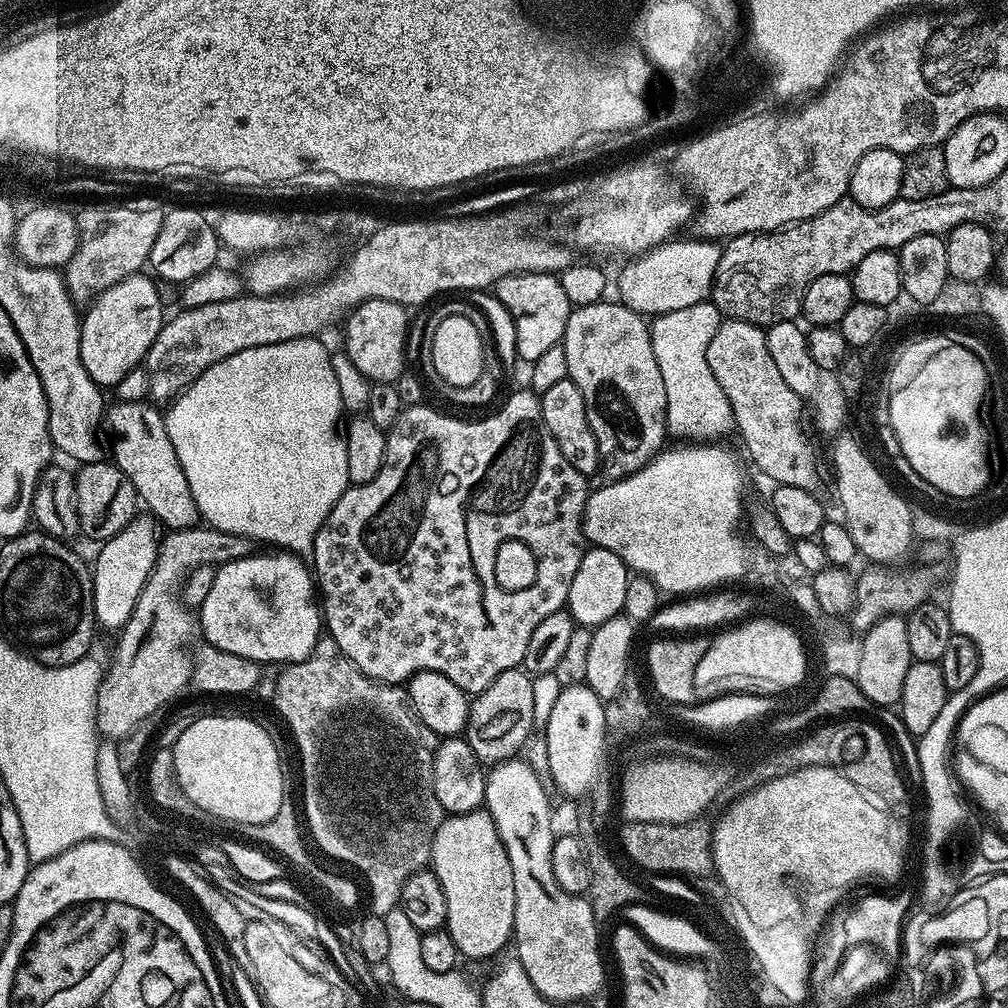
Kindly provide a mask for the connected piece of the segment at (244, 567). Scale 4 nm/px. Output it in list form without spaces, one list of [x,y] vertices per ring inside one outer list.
[[[287,550],[273,552],[273,556],[253,554],[216,568],[214,586],[210,586],[206,602],[202,602],[198,609],[198,628],[204,631],[203,639],[218,650],[238,654],[264,666],[287,666],[305,660],[314,650],[322,635],[322,608],[318,603],[318,592],[309,565],[299,555]]]

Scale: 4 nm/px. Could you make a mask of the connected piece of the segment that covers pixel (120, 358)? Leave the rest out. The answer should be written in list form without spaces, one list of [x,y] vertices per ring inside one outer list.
[[[144,275],[128,276],[108,288],[91,301],[89,308],[92,309],[83,313],[80,322],[82,366],[86,366],[86,374],[90,374],[92,381],[99,384],[101,389],[111,389],[122,382],[130,370],[145,363],[150,346],[166,323],[164,304],[156,289],[157,281],[151,275]]]

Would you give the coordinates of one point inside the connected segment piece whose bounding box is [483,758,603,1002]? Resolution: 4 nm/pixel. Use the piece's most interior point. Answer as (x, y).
(555, 933)

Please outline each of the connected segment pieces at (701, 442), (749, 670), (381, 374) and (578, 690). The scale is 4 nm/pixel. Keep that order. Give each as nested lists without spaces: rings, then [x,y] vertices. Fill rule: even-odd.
[[[663,372],[662,382],[666,386],[666,432],[669,437],[677,436],[677,441],[691,442],[696,446],[704,446],[709,442],[720,442],[724,435],[733,431],[736,419],[732,413],[730,402],[718,386],[712,372]]]
[[[748,618],[735,626],[729,627],[717,640],[709,643],[706,654],[702,654],[700,680],[704,686],[711,686],[715,680],[724,680],[727,676],[745,676],[748,680],[765,680],[765,685],[774,682],[790,685],[795,683],[799,674],[801,655],[798,644],[801,634],[776,618]]]
[[[367,300],[362,302],[357,308],[353,308],[347,313],[346,321],[348,325],[344,328],[343,351],[348,353],[350,362],[366,374],[366,378],[378,384],[391,384],[399,381],[399,376],[404,372],[404,360],[406,364],[406,353],[410,348],[410,335],[408,336],[408,312],[409,309],[398,302],[389,300]]]
[[[570,684],[561,687],[550,718],[542,725],[544,732],[544,756],[548,759],[548,772],[560,792],[568,796],[580,796],[596,780],[600,763],[604,760],[605,701],[600,699],[587,684]]]

